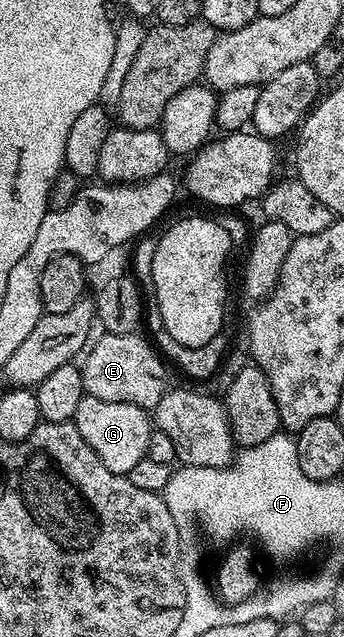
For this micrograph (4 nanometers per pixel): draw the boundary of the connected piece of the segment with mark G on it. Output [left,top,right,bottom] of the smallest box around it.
[72,393,154,475]

